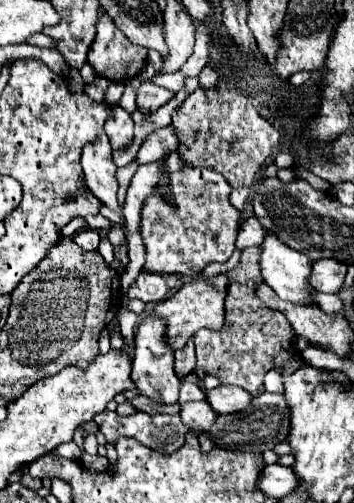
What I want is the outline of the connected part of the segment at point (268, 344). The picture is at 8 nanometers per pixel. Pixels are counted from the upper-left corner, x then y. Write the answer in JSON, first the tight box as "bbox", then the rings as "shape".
{"bbox":[194,248,304,392],"shape":[[[246,248],[240,256],[236,268],[226,272],[228,276],[228,294],[226,294],[226,322],[220,332],[198,330],[194,334],[198,366],[204,366],[206,374],[218,376],[222,382],[236,384],[248,392],[258,392],[264,380],[264,374],[272,368],[284,366],[284,374],[300,368],[304,360],[300,358],[292,342],[292,326],[288,326],[284,314],[270,310],[256,296],[256,284],[262,282],[260,276],[260,248]]]}

